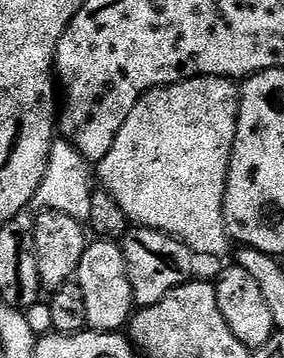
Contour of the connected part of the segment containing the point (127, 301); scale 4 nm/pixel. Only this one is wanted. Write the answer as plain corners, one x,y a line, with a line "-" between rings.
90,241
83,252
83,260
79,260
75,281
79,288
83,288
88,329
101,334
115,334
128,327
135,313
135,303
131,280
127,276
127,260
123,260
123,252
116,241

